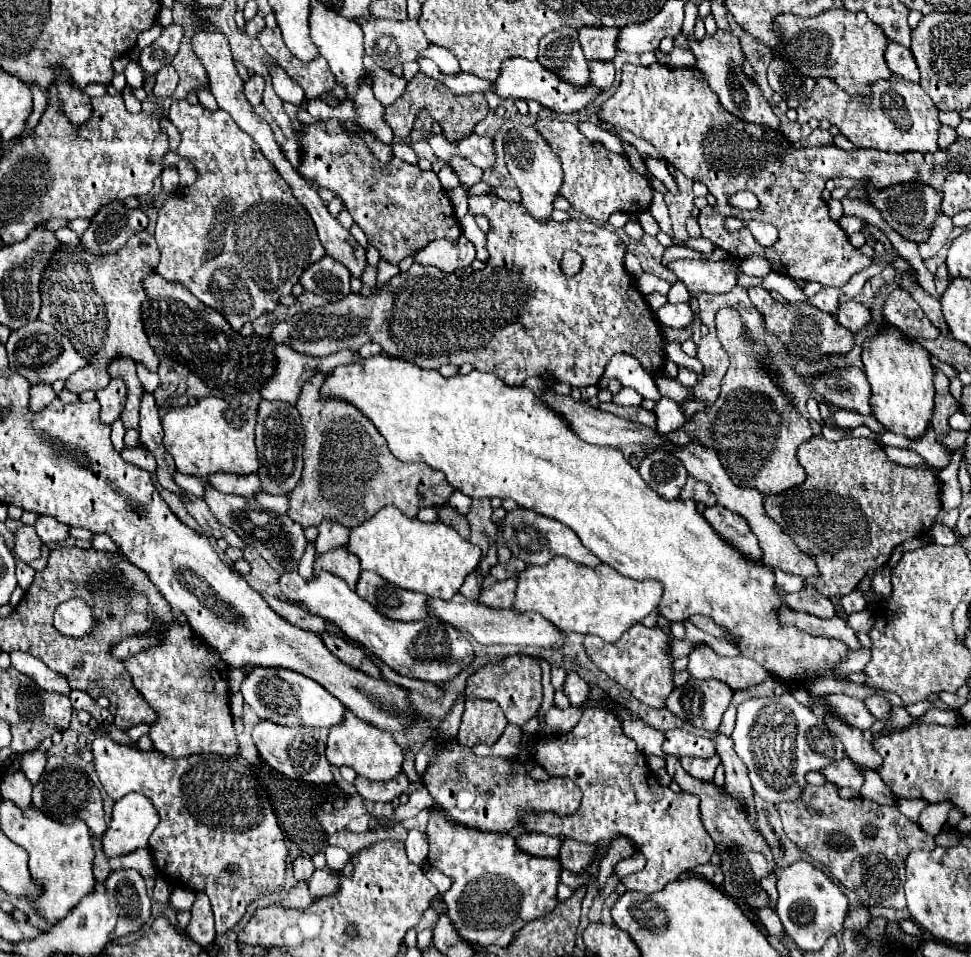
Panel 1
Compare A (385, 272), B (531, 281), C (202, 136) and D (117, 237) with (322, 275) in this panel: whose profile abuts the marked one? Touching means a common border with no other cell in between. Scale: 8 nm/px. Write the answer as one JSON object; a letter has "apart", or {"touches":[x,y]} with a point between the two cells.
{"A":"apart","B":{"touches":[341,298]},"C":{"touches":[308,267]},"D":"apart"}

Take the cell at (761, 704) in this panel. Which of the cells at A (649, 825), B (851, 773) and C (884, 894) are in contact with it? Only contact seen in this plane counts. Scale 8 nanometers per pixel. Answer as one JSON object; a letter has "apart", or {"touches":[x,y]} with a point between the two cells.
{"A":"apart","B":{"touches":[832,763]},"C":{"touches":[793,801]}}

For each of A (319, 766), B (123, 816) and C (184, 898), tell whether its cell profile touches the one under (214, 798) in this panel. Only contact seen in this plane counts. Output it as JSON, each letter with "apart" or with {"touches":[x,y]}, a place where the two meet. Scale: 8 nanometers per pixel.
{"A":{"touches":[296,779]},"B":{"touches":[151,803]},"C":{"touches":[186,886]}}

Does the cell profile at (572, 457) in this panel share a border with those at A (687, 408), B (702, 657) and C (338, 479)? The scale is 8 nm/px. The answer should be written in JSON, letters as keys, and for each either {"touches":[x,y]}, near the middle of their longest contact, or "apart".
{"A":"apart","B":{"touches":[756,662]},"C":{"touches":[383,436]}}

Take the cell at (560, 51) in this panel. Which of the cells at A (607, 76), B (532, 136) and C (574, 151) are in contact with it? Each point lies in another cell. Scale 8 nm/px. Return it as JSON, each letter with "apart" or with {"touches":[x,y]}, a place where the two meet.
{"A":{"touches":[588,71]},"B":"apart","C":"apart"}

